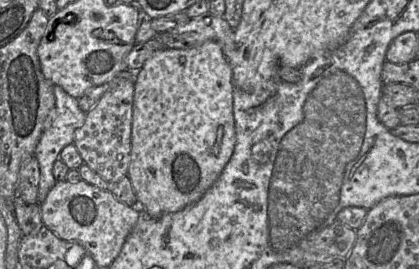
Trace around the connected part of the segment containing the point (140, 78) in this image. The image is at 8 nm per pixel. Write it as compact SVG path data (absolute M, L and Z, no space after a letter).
M216 41L191 49L162 47L136 73L128 177L137 204L150 217L157 219L197 202L221 175L236 143L233 89L232 68Z

